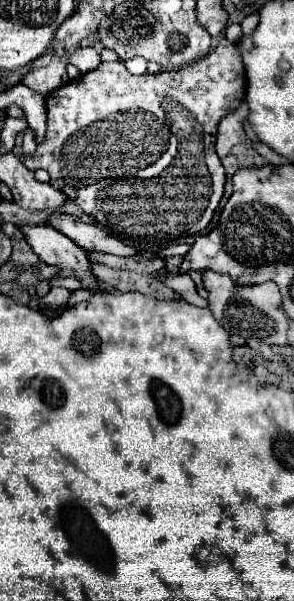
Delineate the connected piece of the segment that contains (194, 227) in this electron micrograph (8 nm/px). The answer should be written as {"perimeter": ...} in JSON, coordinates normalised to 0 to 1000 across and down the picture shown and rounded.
{"perimeter":[[[745,63],[738,80],[718,83],[718,90],[704,90],[690,100],[670,100],[650,110],[582,116],[582,120],[548,120],[548,123],[452,126],[432,120],[432,113],[412,103],[344,103],[323,116],[289,120],[262,133],[214,140],[207,146],[194,146],[187,153],[173,153],[160,160],[160,230],[146,240],[126,243],[112,260],[71,260],[71,270],[99,283],[126,283],[126,280],[160,283],[173,293],[180,313],[194,313],[201,319],[214,319],[221,326],[255,333],[289,356],[310,356],[357,379],[371,379],[371,383],[391,379],[391,389],[405,396],[425,396],[418,403],[466,409],[480,416],[514,416],[514,419],[548,416],[575,403],[595,403],[609,396],[656,393],[656,389],[684,386],[718,369],[718,363],[752,336],[759,309],[765,309],[765,283],[759,283],[752,266],[731,253],[731,213],[738,213],[738,203],[772,186],[813,180],[827,163],[833,163],[833,110],[820,103],[820,90],[806,87],[806,77],[793,70],[779,70],[772,63]]]}

